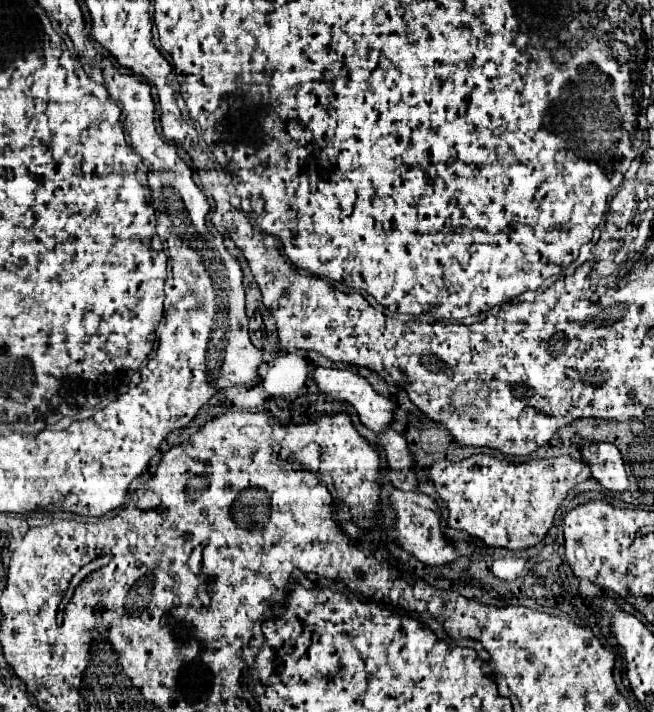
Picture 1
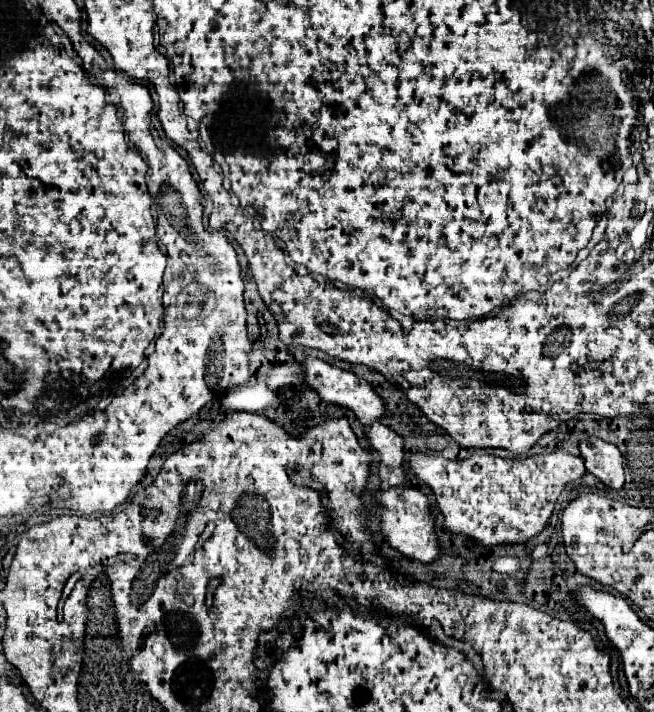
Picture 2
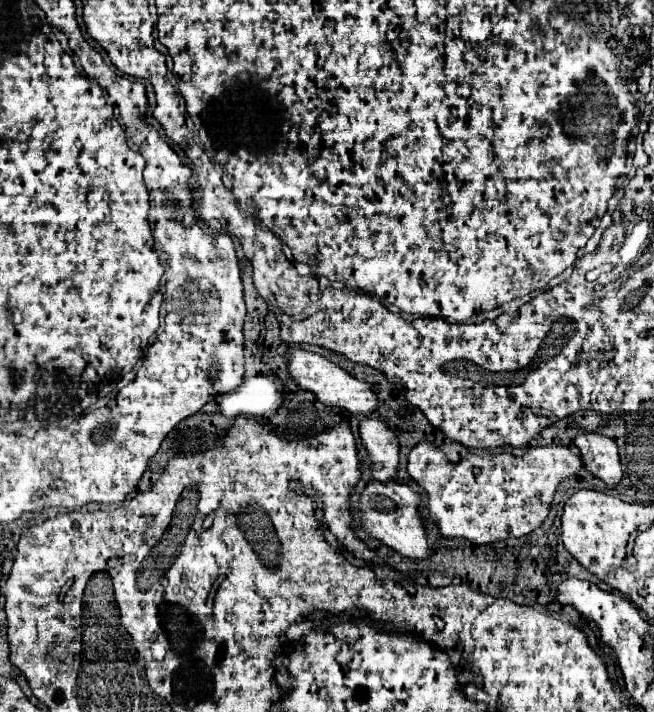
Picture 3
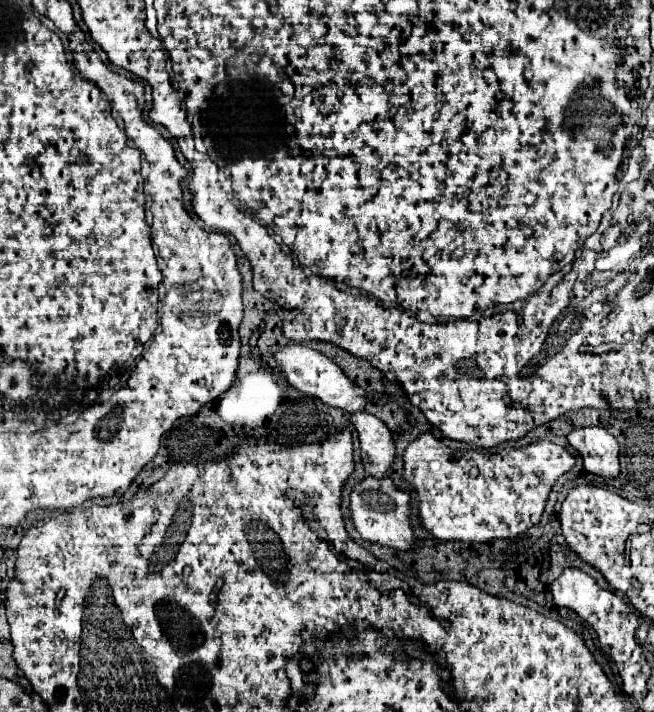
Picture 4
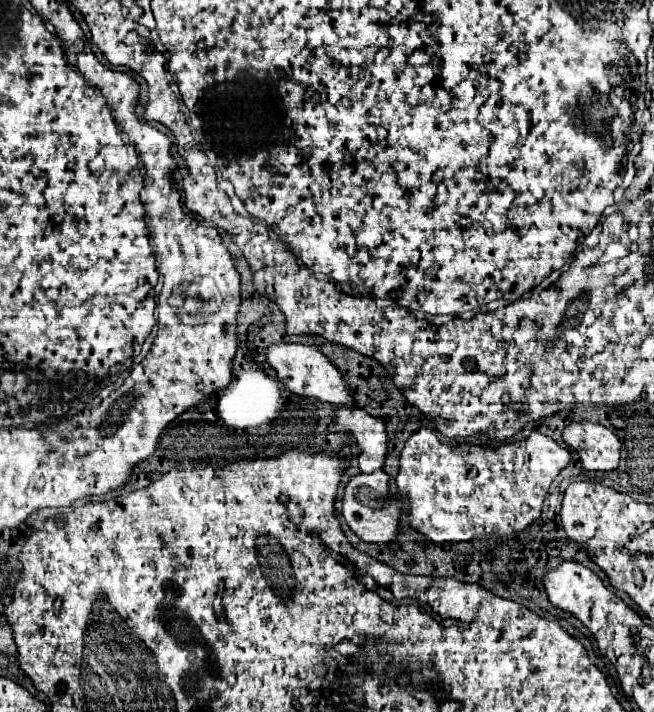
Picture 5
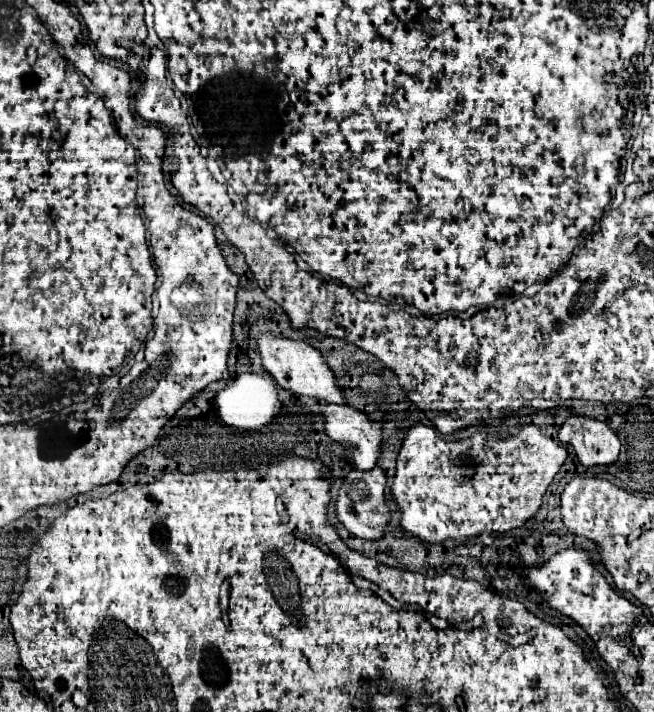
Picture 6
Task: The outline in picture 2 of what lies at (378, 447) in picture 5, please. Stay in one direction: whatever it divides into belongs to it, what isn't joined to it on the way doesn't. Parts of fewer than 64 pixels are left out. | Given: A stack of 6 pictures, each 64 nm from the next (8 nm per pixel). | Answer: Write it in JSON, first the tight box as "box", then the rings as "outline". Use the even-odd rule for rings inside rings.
{"box":[366,422,404,486],"outline":[[[380,422],[366,426],[366,438],[372,450],[376,450],[380,456],[380,472],[378,472],[380,480],[390,486],[404,484],[402,438]]]}

